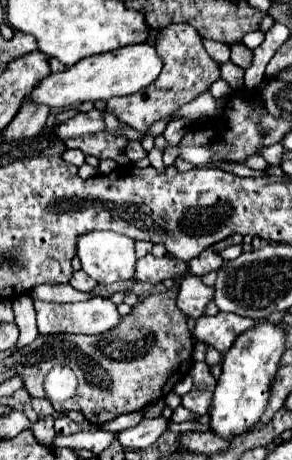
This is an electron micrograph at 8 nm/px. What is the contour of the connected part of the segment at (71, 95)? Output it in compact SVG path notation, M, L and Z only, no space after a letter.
M145 42L145 44L123 46L113 52L83 58L81 62L77 62L71 68L65 68L63 72L49 74L49 78L45 78L37 86L37 90L31 92L29 98L53 108L71 108L81 102L97 102L97 100L107 102L109 98L129 96L151 86L161 74L161 70L163 70L163 62L151 44Z

